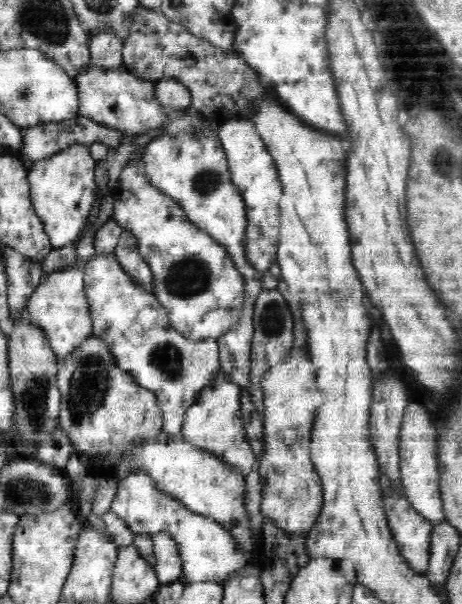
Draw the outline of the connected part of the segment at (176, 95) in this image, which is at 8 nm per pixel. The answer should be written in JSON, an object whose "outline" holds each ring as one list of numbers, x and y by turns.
{"outline":[[166,76,155,82,155,98,166,113,191,107,190,91,181,82]]}

